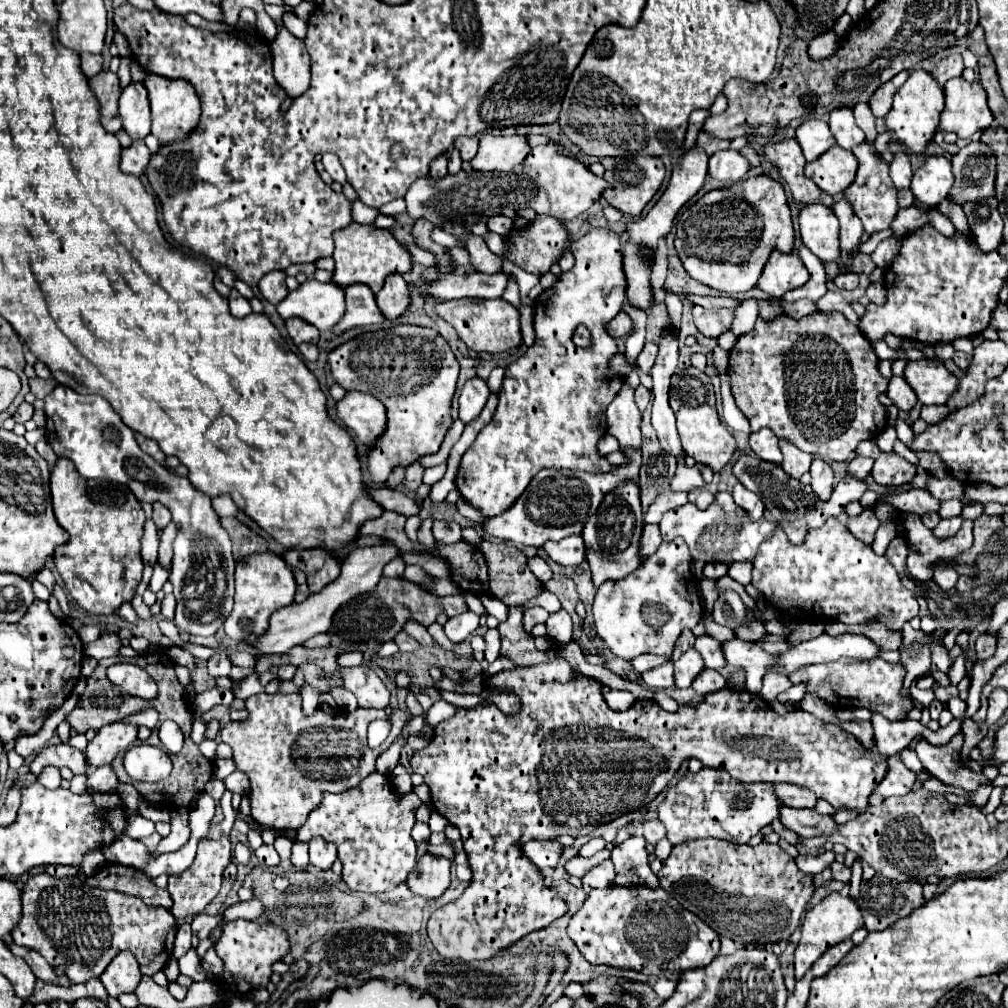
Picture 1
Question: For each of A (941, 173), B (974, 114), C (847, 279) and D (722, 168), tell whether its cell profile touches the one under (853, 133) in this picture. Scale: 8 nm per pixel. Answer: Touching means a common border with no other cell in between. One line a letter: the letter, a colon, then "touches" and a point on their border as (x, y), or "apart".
A: apart
B: apart
C: apart
D: apart

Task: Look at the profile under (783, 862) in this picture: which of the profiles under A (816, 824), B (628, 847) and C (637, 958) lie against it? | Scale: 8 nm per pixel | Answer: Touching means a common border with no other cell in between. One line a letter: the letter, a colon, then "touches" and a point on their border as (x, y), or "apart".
A: apart
B: touches (658, 880)
C: touches (690, 911)

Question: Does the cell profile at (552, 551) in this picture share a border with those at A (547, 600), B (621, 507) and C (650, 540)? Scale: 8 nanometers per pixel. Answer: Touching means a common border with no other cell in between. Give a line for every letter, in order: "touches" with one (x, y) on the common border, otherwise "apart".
A: apart
B: touches (584, 546)
C: apart

